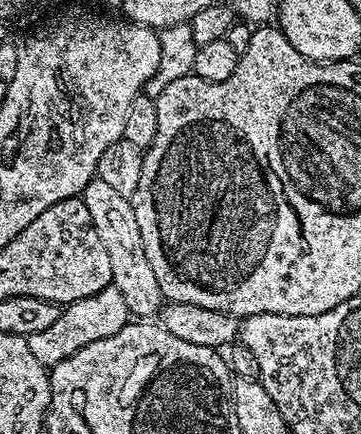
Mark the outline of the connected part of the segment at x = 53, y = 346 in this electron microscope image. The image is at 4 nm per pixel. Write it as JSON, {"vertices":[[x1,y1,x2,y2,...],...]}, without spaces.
{"vertices":[[111,285,100,289,100,293,92,293,92,297,65,304,60,317,56,317,56,322,49,329,27,335,25,340,28,349,32,349,32,357,36,357,36,361,49,369,72,357,72,353,84,349,84,345,92,345,92,341,100,341,104,337,112,337,112,333,120,333,120,329,124,329,124,325,131,322,131,319,128,304,120,294,120,289]]}

